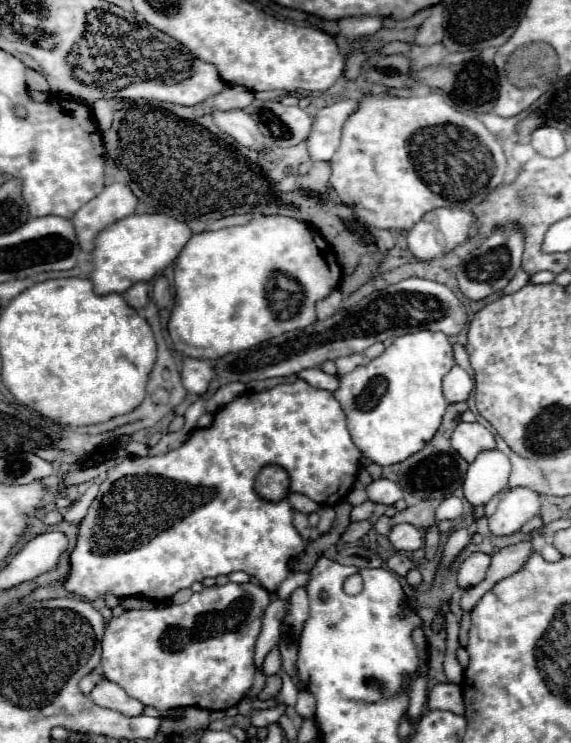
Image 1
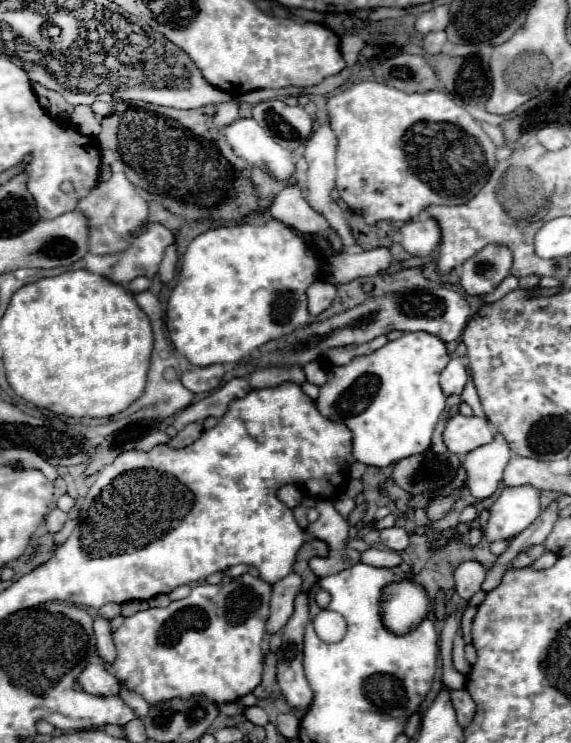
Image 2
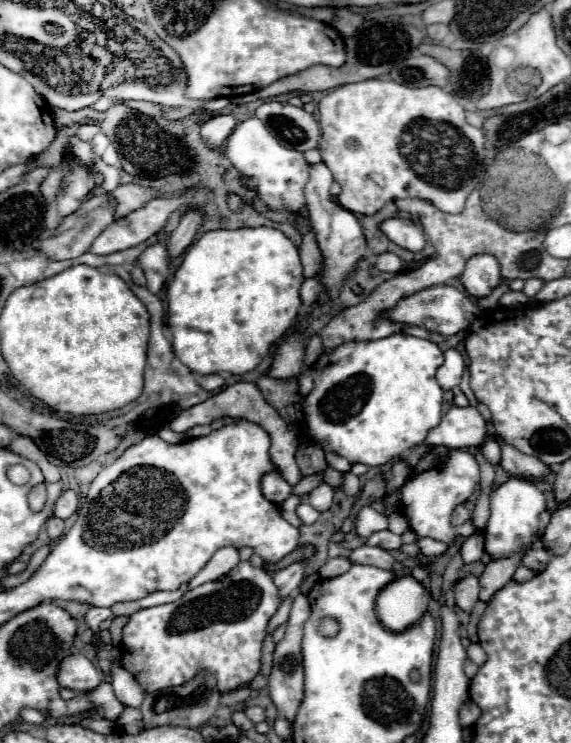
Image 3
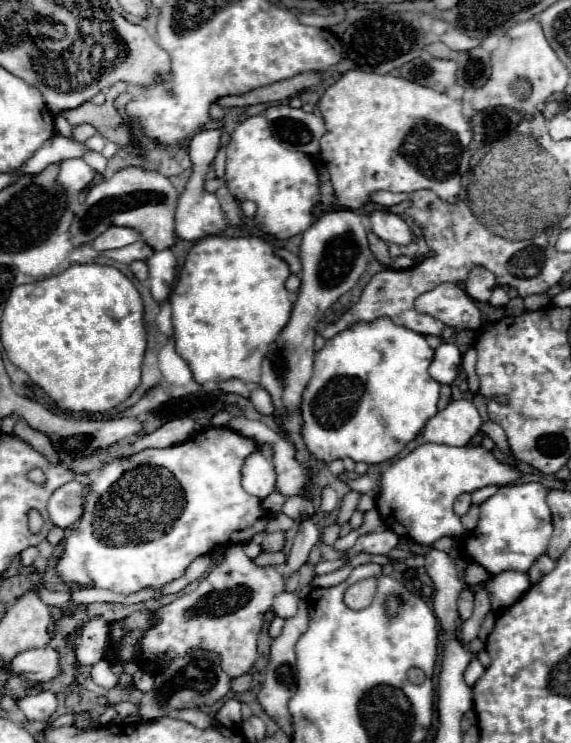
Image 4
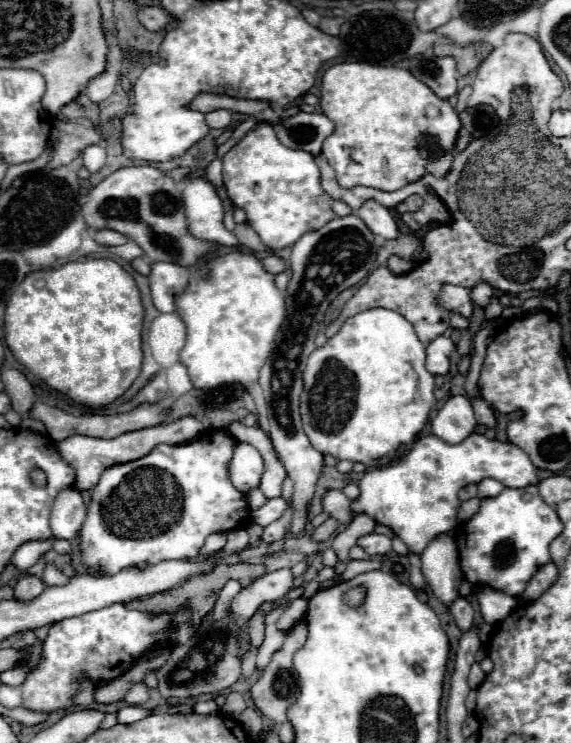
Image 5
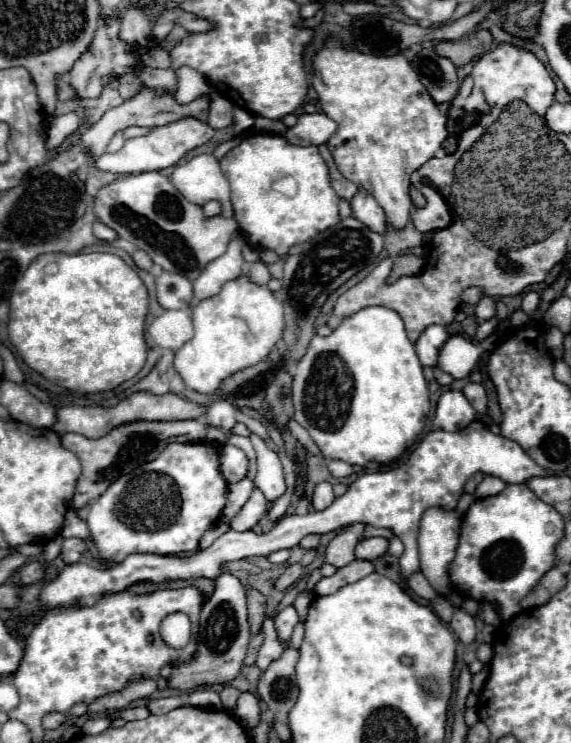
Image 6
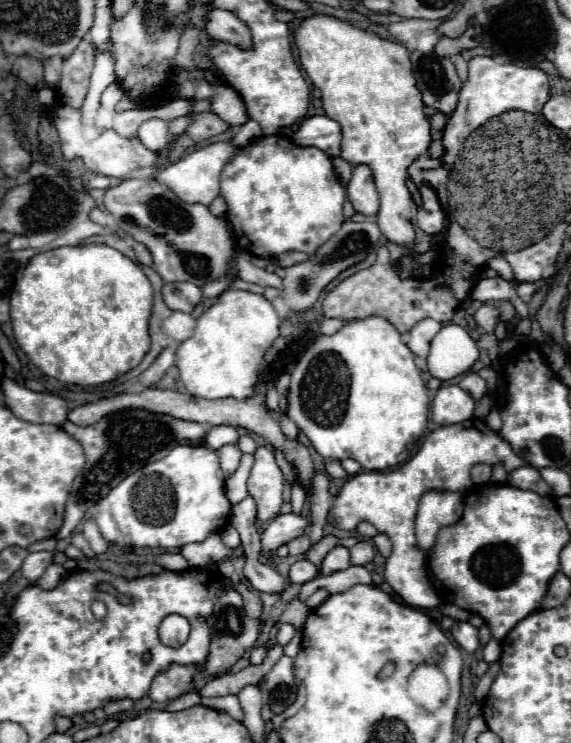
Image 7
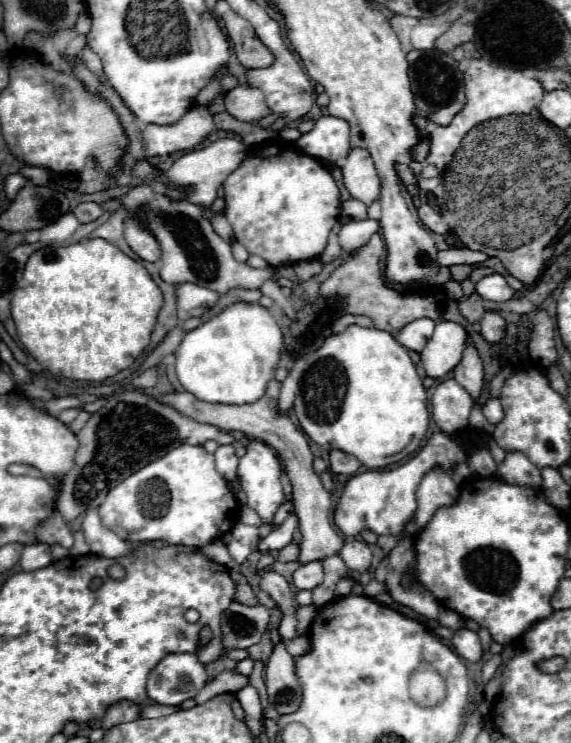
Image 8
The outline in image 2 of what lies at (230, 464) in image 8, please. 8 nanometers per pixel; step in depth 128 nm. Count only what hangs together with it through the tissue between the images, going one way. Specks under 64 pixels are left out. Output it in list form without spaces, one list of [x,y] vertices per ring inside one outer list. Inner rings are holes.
[[[284,486],[278,490],[278,498],[288,506],[288,508],[296,508],[302,504],[302,492],[296,486]]]

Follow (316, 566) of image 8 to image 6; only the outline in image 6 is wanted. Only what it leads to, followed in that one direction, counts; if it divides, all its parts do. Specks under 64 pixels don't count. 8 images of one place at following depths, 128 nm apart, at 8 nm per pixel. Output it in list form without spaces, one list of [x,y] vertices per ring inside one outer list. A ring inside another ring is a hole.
[[[290,564],[290,566],[284,570],[284,574],[274,582],[274,586],[276,586],[276,590],[284,592],[284,590],[290,588],[296,580],[300,580],[300,576],[302,576],[302,566],[300,566],[300,564]]]

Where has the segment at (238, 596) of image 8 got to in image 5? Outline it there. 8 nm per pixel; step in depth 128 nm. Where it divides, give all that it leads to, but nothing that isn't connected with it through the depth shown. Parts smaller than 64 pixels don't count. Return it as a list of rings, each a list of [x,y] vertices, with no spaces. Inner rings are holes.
[[[262,604],[248,624],[250,642],[252,642],[254,648],[260,648],[262,642],[264,642],[264,618],[266,618],[268,612],[272,612],[272,608],[274,608],[274,604]]]

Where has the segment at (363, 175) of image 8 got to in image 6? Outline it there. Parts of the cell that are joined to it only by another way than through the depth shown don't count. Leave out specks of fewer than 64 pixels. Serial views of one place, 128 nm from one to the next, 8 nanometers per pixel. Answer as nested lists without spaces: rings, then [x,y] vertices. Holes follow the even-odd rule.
[[[360,190],[352,198],[350,206],[352,206],[352,216],[358,218],[362,224],[370,226],[370,230],[374,230],[378,234],[384,234],[388,230],[388,226],[386,226],[386,214],[384,214],[382,206],[378,206],[376,198],[370,192]]]

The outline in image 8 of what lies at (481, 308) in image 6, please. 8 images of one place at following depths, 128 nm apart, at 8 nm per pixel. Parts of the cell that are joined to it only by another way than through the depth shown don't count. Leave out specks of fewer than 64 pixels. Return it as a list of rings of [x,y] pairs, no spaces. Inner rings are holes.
[[[484,312],[480,320],[480,334],[486,338],[486,342],[496,344],[504,338],[504,318],[498,312]]]

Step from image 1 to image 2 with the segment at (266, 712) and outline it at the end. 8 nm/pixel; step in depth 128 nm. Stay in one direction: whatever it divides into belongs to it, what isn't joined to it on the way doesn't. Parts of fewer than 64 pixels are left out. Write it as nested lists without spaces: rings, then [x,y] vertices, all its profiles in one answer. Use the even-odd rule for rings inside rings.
[[[258,706],[248,707],[244,712],[245,717],[254,725],[263,726],[266,724],[267,717],[263,714],[262,710],[258,712]]]

